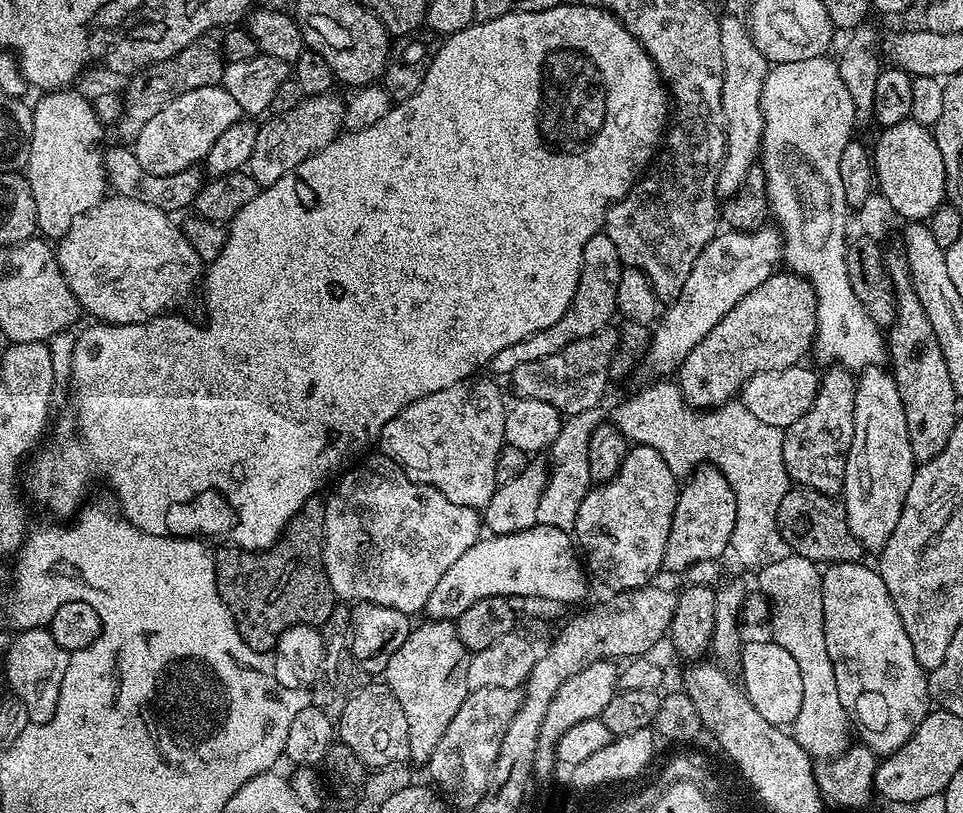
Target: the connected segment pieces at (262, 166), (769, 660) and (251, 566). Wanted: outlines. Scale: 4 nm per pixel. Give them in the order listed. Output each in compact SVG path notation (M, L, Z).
M336 94L322 96L310 96L298 103L292 110L280 115L273 115L269 124L259 125L260 133L258 142L254 142L254 154L250 154L250 162L246 166L248 175L255 178L257 184L267 186L278 182L278 178L295 173L296 167L311 160L315 152L320 152L325 146L336 139L338 133L344 128L344 105L343 99L339 100Z
M771 638L752 640L749 644L747 641L740 649L739 672L743 690L750 698L750 706L754 706L766 722L790 726L796 721L802 706L802 673L798 671L798 662L794 662L783 646L775 644Z
M319 495L311 496L302 510L298 510L298 514L290 518L279 538L263 552L248 552L235 546L220 546L220 549L215 549L218 594L226 610L230 610L238 634L244 639L246 646L250 646L255 652L271 653L280 635L295 624L324 626L331 618L336 604L338 605L338 597L332 591L324 569L324 506L325 501Z

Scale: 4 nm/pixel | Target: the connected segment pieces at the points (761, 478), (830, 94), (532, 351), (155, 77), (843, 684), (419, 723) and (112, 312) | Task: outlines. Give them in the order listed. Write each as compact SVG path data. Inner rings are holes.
M660 378L655 381L653 388L644 388L637 396L632 396L629 400L624 400L610 416L611 423L616 425L619 432L633 445L641 444L642 446L650 446L654 450L658 450L658 454L662 454L666 466L670 466L670 470L678 478L687 478L701 466L711 466L721 472L726 478L726 482L730 482L730 486L734 490L734 498L736 499L736 517L734 518L734 534L732 535L732 543L730 545L731 555L736 555L736 560L744 568L752 568L751 570L759 570L770 566L770 562L779 562L782 558L786 558L790 554L790 549L786 538L782 538L780 533L780 523L778 522L778 510L782 506L782 498L786 498L790 487L788 479L788 471L786 470L786 462L782 458L782 442L784 441L784 429L778 426L766 426L766 422L760 422L758 418L754 418L754 414L750 414L750 410L746 410L746 406L742 402L729 402L723 404L721 408L711 410L701 410L692 408L684 401L684 395L680 393L677 381L672 378Z
M819 56L818 58L806 58L803 62L772 64L766 74L766 82L762 86L762 118L764 119L764 129L762 130L759 163L763 167L766 178L766 194L768 195L770 216L774 221L775 227L780 229L780 234L784 241L782 260L786 265L787 271L795 272L796 275L810 282L810 286L816 295L814 356L817 356L824 363L824 366L839 366L849 370L863 370L883 365L886 360L885 333L876 325L874 318L870 318L870 314L866 314L862 302L858 302L858 297L854 294L854 286L850 286L850 274L846 274L846 250L848 249L850 239L850 233L848 233L848 215L850 215L850 209L846 202L846 190L842 186L842 174L838 170L838 165L842 158L842 150L846 150L846 146L854 139L852 128L855 129L857 123L854 102L850 98L850 90L846 90L846 82L842 82L839 63L828 56Z
M597 234L586 242L586 250L582 250L582 270L578 278L578 290L562 318L554 322L554 326L546 326L538 334L530 338L522 338L522 342L514 342L514 346L506 346L494 354L490 365L491 371L497 372L497 377L511 377L512 372L518 366L523 366L525 362L531 362L537 358L546 358L546 354L558 354L570 342L578 342L578 338L590 338L598 330L609 327L613 323L612 316L617 315L616 295L618 294L618 278L622 271L620 255L618 250L614 250L614 242L603 234Z
M212 34L200 36L194 42L190 42L190 46L186 46L186 50L178 50L178 54L157 64L152 64L135 73L127 81L127 84L129 83L128 92L123 93L124 113L120 115L120 119L114 125L114 131L124 139L121 141L135 141L142 126L146 126L146 122L150 122L150 118L154 118L154 114L158 114L158 110L162 110L162 106L166 106L170 102L174 102L174 98L186 94L186 90L198 90L202 86L217 86L223 81L226 63L224 49L221 41L217 37L215 40L214 37L215 35Z
M864 562L830 564L823 569L820 578L822 614L826 651L834 666L838 698L842 698L842 706L855 735L856 732L860 735L859 743L877 757L883 758L905 744L910 734L914 734L918 725L927 718L930 711L930 689L926 669L918 666L918 658L914 658L910 634L906 634L902 618L898 618L898 610L894 610L894 602L886 590L886 584L882 582L875 567L867 568L866 565Z
M425 619L424 624L417 623L412 632L398 646L398 651L386 662L382 673L383 683L398 698L398 706L402 706L402 714L406 714L406 726L410 726L410 757L417 760L420 766L427 765L430 754L434 754L442 734L446 734L446 726L454 714L462 707L462 702L468 697L469 687L466 682L466 670L470 670L470 653L462 646L462 638L458 638L458 630L451 620Z
M115 194L101 200L98 206L94 206L86 214L82 214L75 220L68 233L60 237L54 251L58 266L66 278L66 286L70 286L74 298L80 303L81 309L87 315L89 312L90 315L96 316L92 318L106 324L141 324L154 319L155 316L175 313L179 309L176 308L179 304L184 304L191 298L192 291L195 288L197 291L198 281L202 276L202 261L200 255L194 250L194 246L190 246L190 242L185 238L181 225L179 223L175 224L172 220L175 219L169 213L158 210L146 202L138 202L138 198L126 198Z

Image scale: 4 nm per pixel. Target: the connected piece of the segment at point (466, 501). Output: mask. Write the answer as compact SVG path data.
M480 378L454 382L454 386L446 386L446 390L438 390L434 394L426 394L426 398L410 402L399 414L390 418L386 426L382 426L378 452L393 460L414 482L434 485L442 494L446 494L446 498L450 498L450 502L483 510L490 498L494 498L498 487L495 470L500 451L505 446L506 399L495 384L495 379L476 379Z

